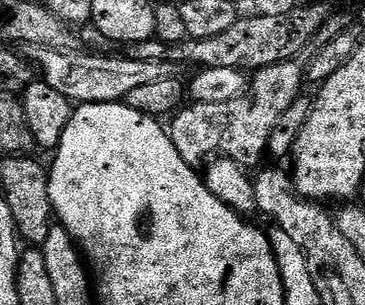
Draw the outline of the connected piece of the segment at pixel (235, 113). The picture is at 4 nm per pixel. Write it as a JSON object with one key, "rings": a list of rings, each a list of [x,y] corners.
{"rings":[[[294,58],[282,61],[278,65],[266,65],[251,76],[244,94],[236,95],[230,101],[222,101],[221,103],[189,102],[187,105],[181,106],[171,116],[172,127],[169,126],[167,132],[172,138],[174,149],[182,157],[182,161],[200,165],[200,162],[203,164],[209,157],[223,157],[233,159],[245,169],[252,169],[252,166],[260,158],[265,158],[270,133],[274,133],[278,121],[282,121],[282,113],[286,113],[286,109],[290,109],[290,105],[294,105],[294,101],[301,98],[303,91],[300,90],[303,89],[304,83],[306,84],[306,67],[303,62],[301,64],[300,62],[299,58]]]}

